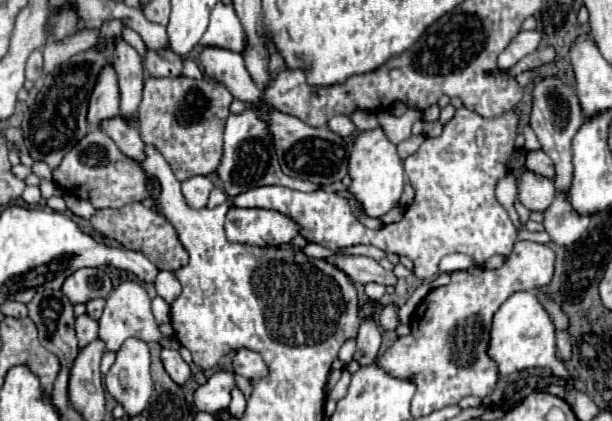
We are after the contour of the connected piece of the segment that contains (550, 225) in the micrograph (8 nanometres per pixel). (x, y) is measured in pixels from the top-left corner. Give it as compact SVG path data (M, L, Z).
M559 191L545 211L545 231L557 245L573 245L588 233L591 216L579 215L571 205L569 191Z

